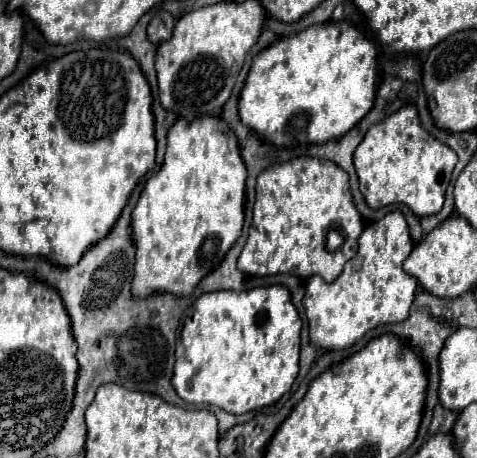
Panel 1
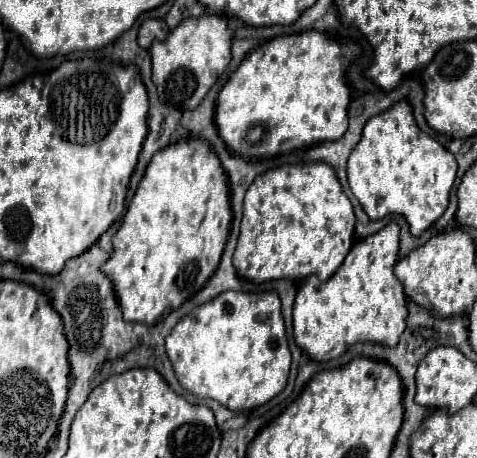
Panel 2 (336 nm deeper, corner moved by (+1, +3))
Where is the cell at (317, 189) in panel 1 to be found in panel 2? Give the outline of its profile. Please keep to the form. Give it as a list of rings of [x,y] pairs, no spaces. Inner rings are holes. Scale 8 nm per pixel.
[[[322,162],[310,164],[284,164],[280,168],[260,174],[250,184],[244,196],[244,218],[240,224],[240,238],[234,252],[234,266],[238,275],[252,282],[266,282],[276,278],[302,280],[318,276],[328,280],[344,262],[354,244],[354,208],[336,178],[334,168]]]

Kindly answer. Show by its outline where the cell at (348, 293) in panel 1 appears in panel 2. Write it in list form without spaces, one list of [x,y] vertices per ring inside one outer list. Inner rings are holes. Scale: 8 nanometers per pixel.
[[[390,222],[380,232],[358,240],[348,252],[342,268],[338,268],[330,280],[320,282],[316,276],[310,276],[300,284],[292,312],[294,340],[314,360],[326,362],[338,358],[356,342],[374,342],[378,346],[398,344],[408,314],[404,288],[394,276],[398,234],[398,224]]]

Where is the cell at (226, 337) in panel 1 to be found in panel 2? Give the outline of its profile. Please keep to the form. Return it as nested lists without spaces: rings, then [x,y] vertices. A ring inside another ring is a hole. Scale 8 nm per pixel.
[[[274,290],[222,292],[214,300],[196,306],[174,326],[174,330],[166,336],[166,352],[180,386],[190,394],[212,398],[230,410],[258,408],[284,390],[290,372],[290,350],[280,314],[280,298]]]

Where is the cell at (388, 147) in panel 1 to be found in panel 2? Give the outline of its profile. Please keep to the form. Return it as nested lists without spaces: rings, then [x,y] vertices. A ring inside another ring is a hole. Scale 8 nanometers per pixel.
[[[402,100],[366,122],[362,140],[346,162],[346,174],[352,194],[360,200],[370,220],[402,214],[410,224],[410,234],[418,238],[448,206],[450,188],[456,178],[456,158],[416,126],[410,104]]]

